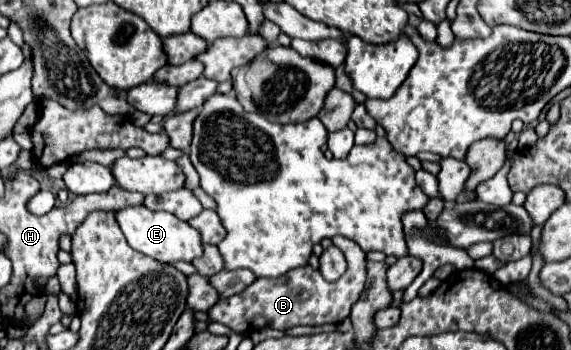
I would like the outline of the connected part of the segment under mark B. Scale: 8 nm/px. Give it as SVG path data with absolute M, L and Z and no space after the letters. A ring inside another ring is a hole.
M344 236L332 238L332 244L340 248L348 260L348 272L336 282L324 282L320 274L304 274L304 268L296 268L296 272L288 272L288 276L280 278L256 278L254 284L250 284L244 292L222 298L216 302L214 308L210 308L210 320L222 322L230 326L236 332L250 332L256 328L276 328L286 330L298 324L328 324L328 322L342 322L346 316L350 316L352 306L360 300L362 292L368 286L368 260L366 252L352 240Z

